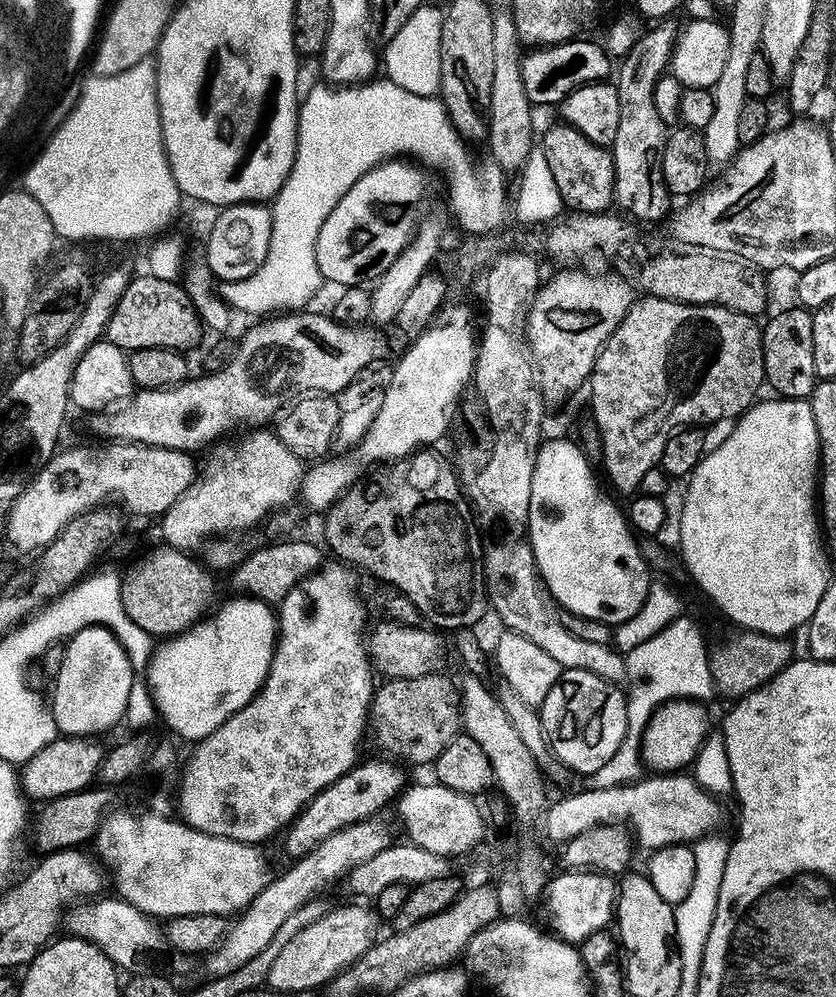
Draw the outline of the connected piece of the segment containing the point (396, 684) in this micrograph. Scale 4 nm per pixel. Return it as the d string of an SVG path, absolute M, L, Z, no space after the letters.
M429 674L427 676L415 676L409 680L385 679L384 685L377 687L372 694L372 706L370 709L370 732L376 735L376 740L385 748L389 757L400 762L412 764L431 765L450 746L455 736L461 735L462 717L460 714L460 697L454 684L451 684L444 676Z

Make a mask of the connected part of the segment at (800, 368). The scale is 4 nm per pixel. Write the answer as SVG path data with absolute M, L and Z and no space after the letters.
M799 306L780 312L767 325L763 325L762 362L767 387L772 387L777 397L786 400L808 400L815 390L818 377L814 370L814 322L812 312Z

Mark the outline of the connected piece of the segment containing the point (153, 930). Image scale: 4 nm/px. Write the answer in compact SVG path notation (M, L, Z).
M92 898L87 902L77 903L80 904L77 908L76 905L69 907L66 913L67 931L79 940L89 940L94 946L98 946L98 950L102 950L102 954L106 954L106 958L110 958L117 966L132 964L139 952L152 952L162 944L162 932L153 917L147 916L125 900L104 899Z

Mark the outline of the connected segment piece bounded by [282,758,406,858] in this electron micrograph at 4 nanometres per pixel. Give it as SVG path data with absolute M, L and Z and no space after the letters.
M392 758L384 760L368 760L357 763L342 778L323 789L300 812L299 816L288 825L283 833L284 848L292 858L305 856L313 848L317 848L323 840L330 838L338 830L363 820L373 819L388 803L395 801L406 787L403 763Z

